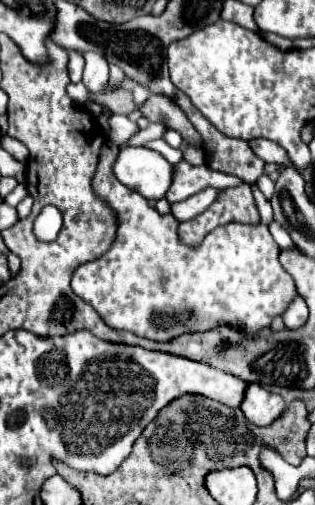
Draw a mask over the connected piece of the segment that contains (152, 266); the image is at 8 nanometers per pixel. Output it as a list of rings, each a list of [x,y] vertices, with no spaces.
[[[106,144],[102,148],[102,158],[98,164],[98,172],[94,176],[96,194],[116,212],[118,216],[118,232],[112,248],[98,260],[86,262],[76,268],[72,276],[72,290],[88,302],[100,318],[116,330],[128,330],[148,340],[168,342],[188,332],[206,332],[216,326],[232,326],[240,332],[254,336],[264,328],[270,328],[276,316],[282,316],[290,302],[296,298],[296,286],[292,276],[278,262],[280,248],[274,242],[268,226],[264,222],[258,224],[226,224],[218,226],[206,234],[198,248],[186,246],[178,238],[178,220],[172,214],[158,214],[146,198],[138,192],[126,188],[114,176],[114,162],[118,156],[118,146]]]

